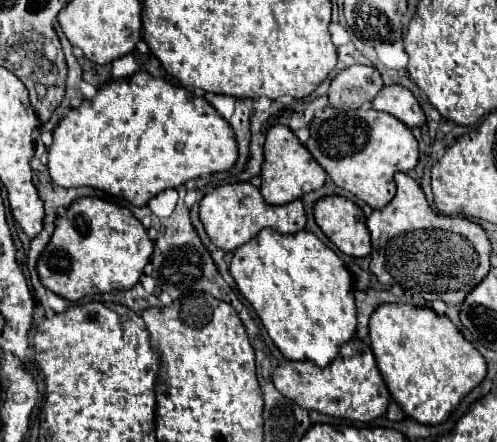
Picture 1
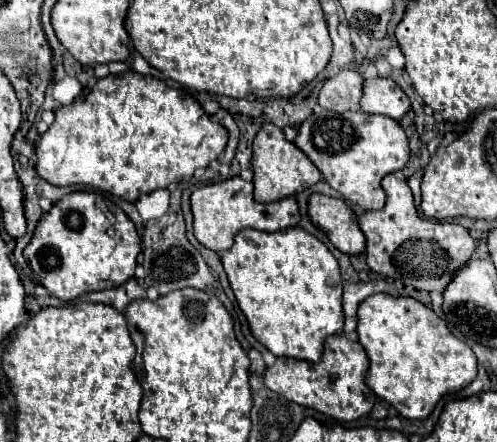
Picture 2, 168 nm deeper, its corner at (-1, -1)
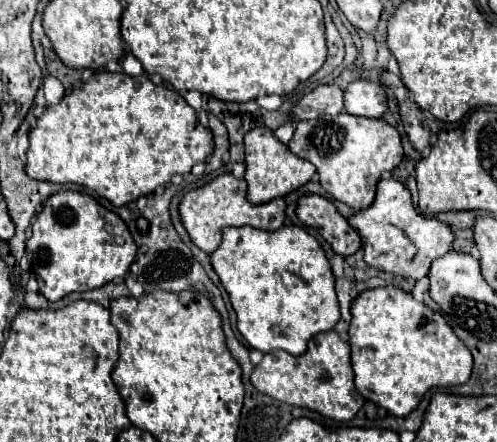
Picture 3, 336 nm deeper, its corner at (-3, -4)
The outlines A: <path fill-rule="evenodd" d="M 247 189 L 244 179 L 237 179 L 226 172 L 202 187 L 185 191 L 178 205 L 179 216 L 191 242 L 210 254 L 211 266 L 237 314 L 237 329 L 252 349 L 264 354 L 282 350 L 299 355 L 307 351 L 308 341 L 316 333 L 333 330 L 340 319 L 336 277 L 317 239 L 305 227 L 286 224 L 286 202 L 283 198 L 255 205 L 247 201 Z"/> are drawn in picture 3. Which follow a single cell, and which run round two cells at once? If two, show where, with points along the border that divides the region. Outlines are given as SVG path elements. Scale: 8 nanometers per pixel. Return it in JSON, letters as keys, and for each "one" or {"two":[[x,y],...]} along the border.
{"A":{"two":[[286,224],[275,230],[250,225],[226,226],[219,233],[218,245],[209,253]]}}

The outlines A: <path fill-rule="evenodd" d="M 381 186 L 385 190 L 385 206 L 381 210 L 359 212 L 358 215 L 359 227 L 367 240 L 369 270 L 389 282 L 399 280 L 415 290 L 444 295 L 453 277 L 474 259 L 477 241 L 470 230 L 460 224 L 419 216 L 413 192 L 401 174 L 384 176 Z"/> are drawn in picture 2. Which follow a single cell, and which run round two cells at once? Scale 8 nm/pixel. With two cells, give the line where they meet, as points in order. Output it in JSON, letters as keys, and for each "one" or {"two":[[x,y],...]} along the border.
{"A":"one"}

